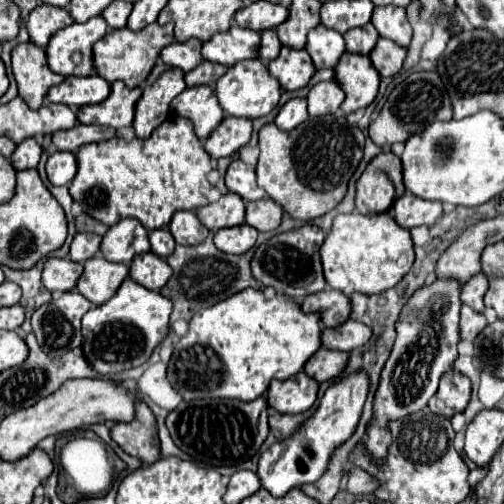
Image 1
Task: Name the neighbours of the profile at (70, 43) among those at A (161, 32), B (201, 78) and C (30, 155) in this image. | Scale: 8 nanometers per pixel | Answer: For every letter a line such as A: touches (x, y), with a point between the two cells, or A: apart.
A: touches (92, 51)
B: apart
C: apart

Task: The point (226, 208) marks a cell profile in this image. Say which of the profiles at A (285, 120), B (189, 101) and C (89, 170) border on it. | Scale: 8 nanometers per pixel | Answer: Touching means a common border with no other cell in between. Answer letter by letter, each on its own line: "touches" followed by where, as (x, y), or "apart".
A: apart
B: apart
C: touches (203, 205)

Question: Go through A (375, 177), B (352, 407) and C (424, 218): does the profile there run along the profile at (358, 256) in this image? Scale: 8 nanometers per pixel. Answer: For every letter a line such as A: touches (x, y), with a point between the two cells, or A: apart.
A: touches (370, 214)
B: apart
C: touches (396, 221)

